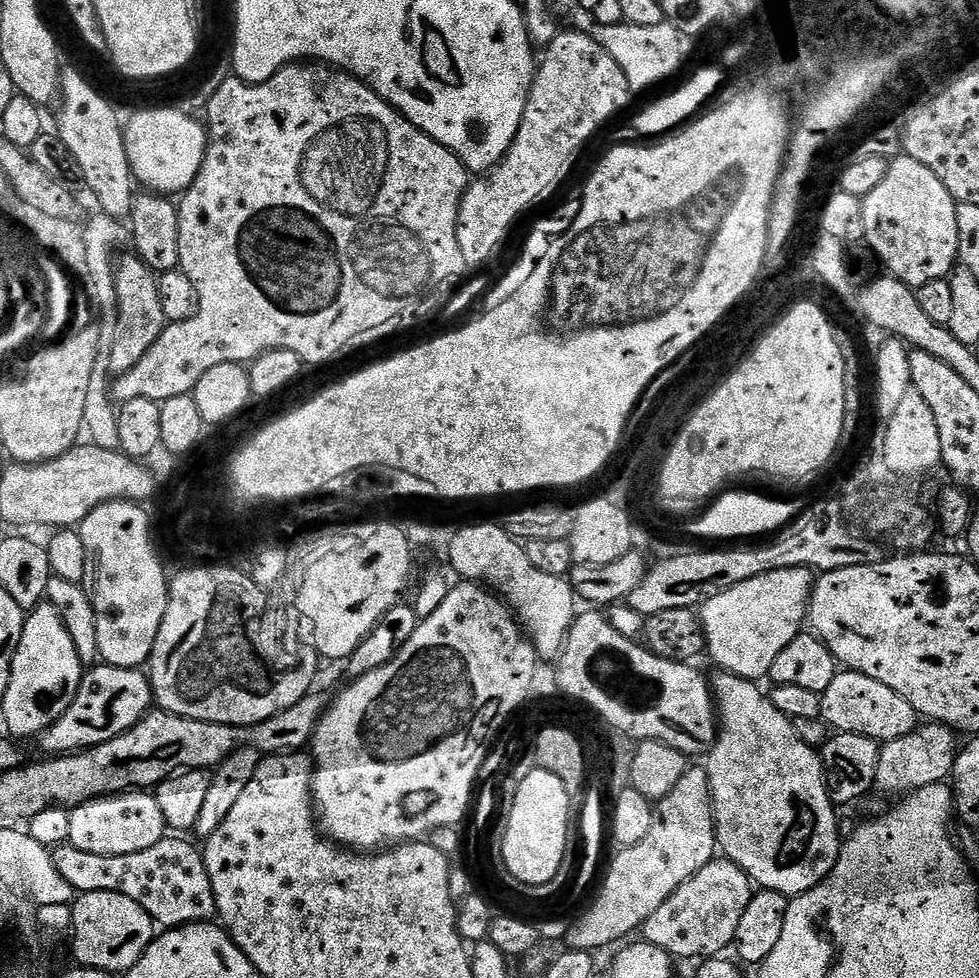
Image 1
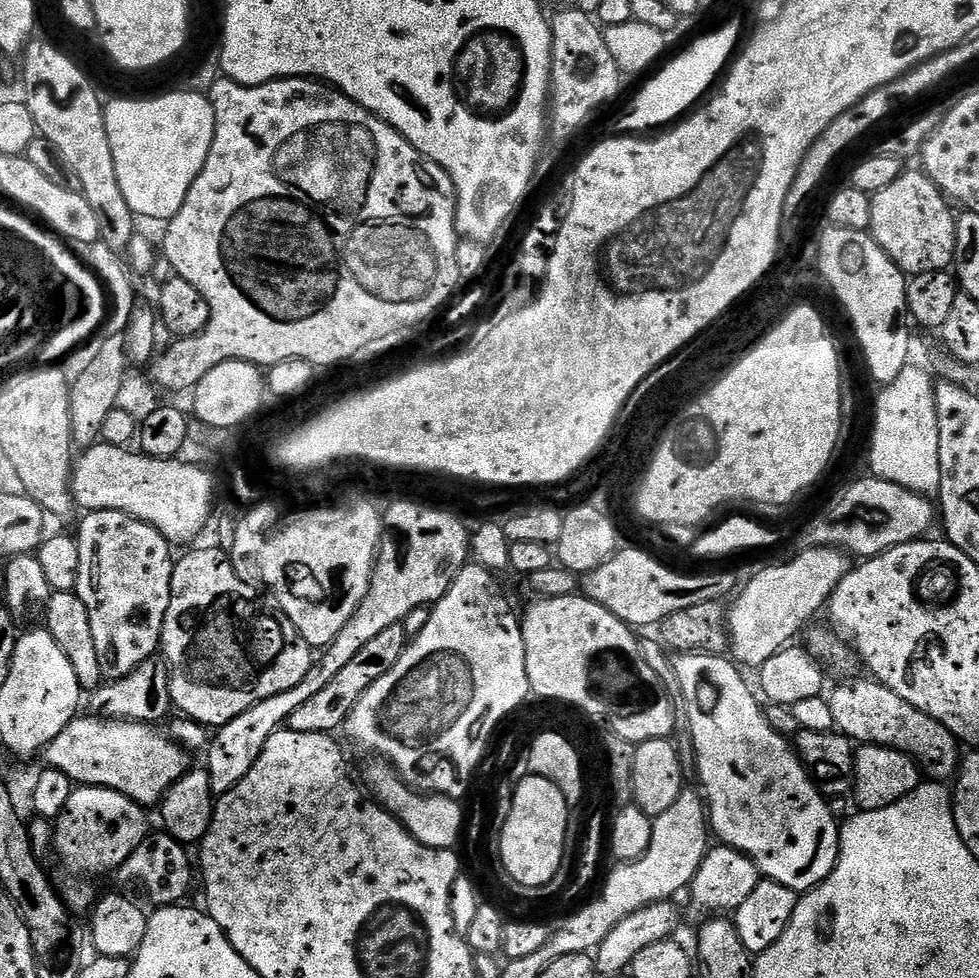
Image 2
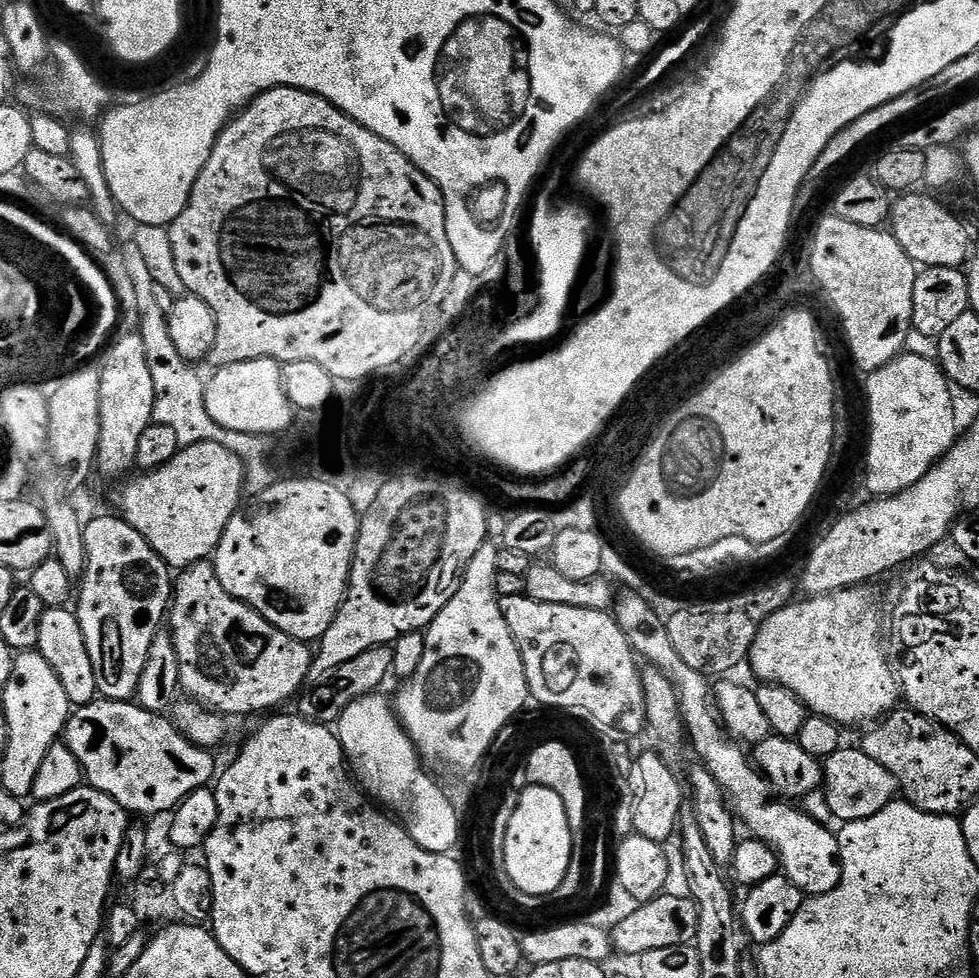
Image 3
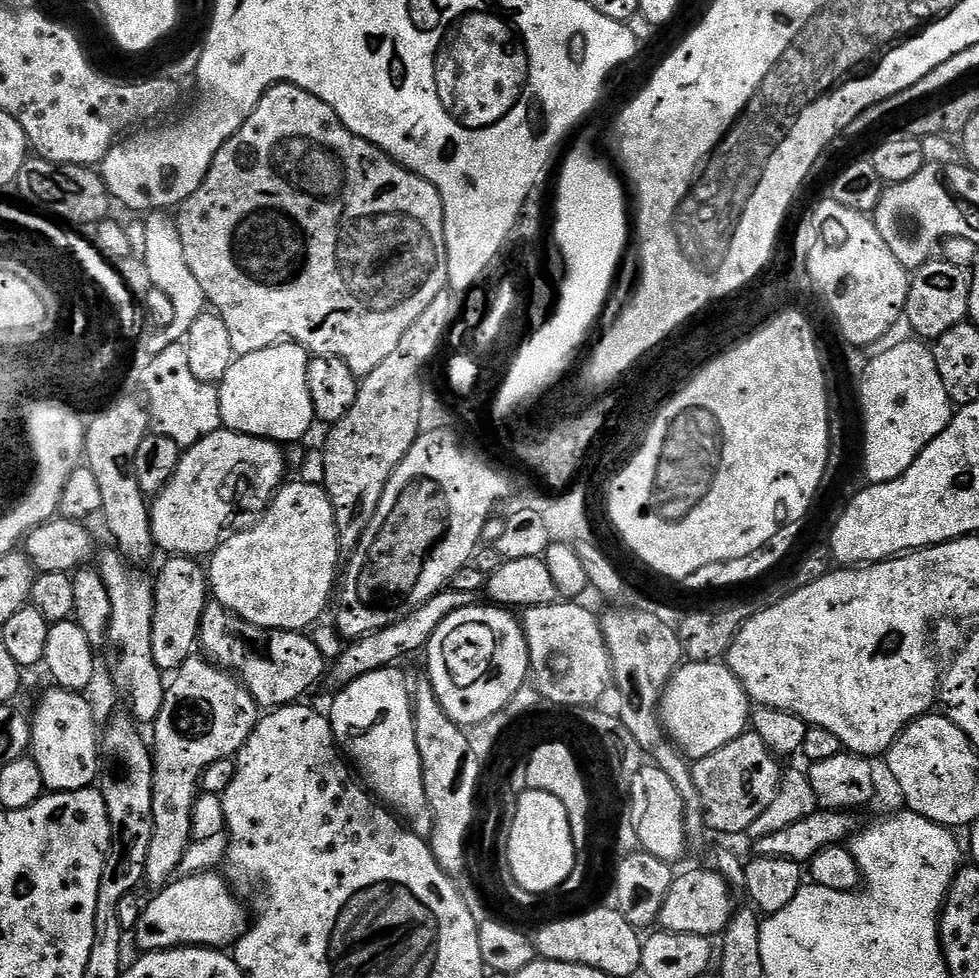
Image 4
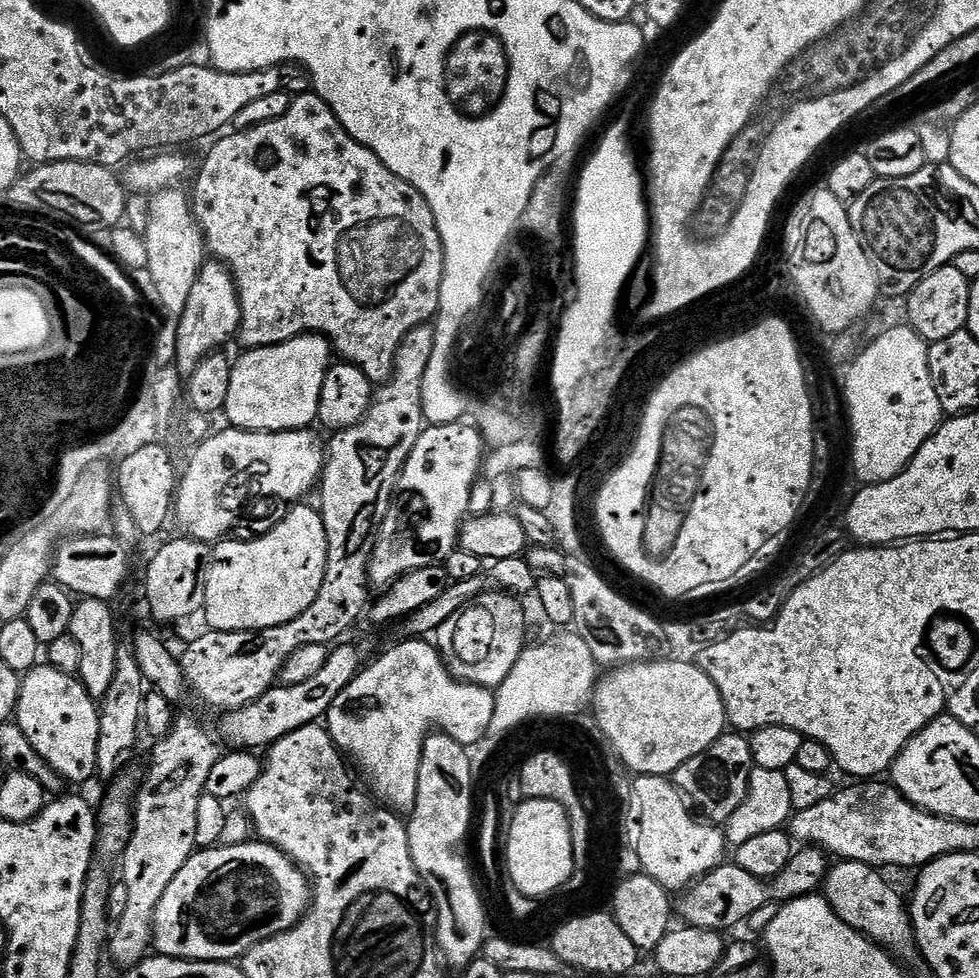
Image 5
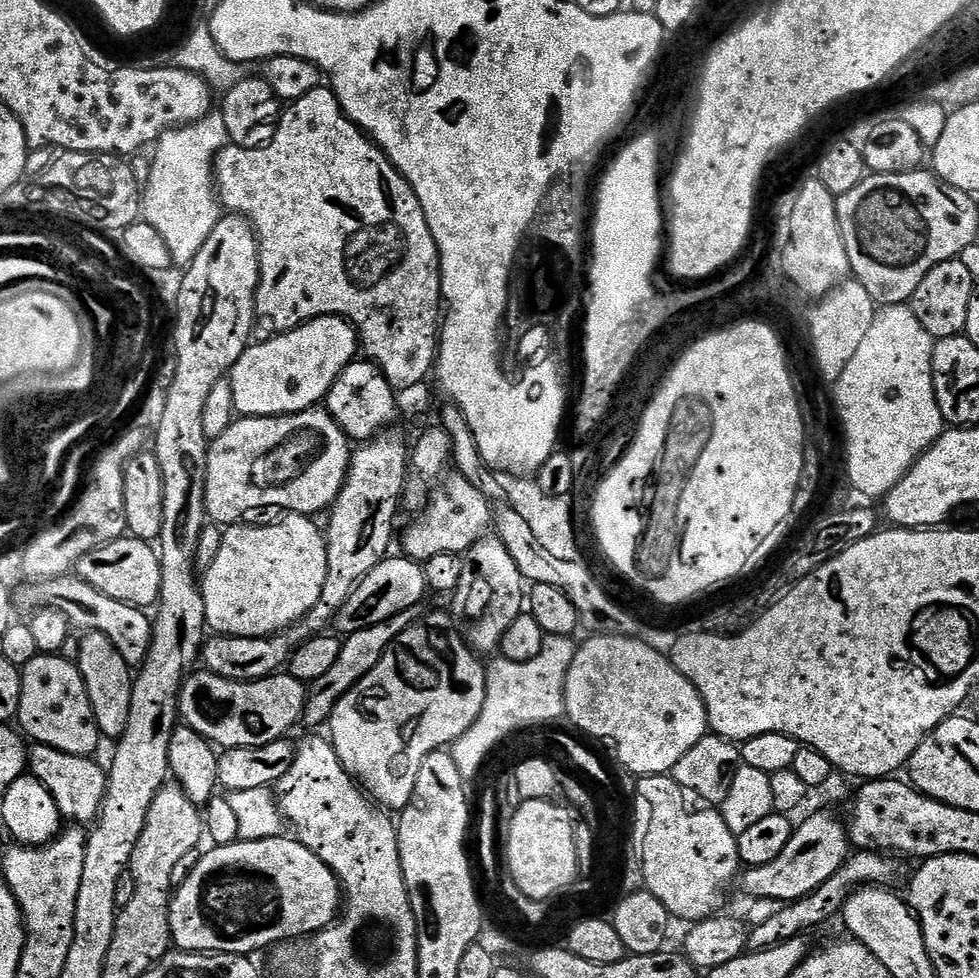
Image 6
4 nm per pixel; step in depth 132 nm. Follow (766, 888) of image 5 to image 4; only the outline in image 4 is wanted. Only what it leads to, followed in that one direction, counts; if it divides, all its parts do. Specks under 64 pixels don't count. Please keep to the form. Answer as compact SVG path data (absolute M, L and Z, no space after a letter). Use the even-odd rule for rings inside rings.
M696 868L693 872L684 872L675 877L660 907L658 924L665 932L694 934L716 938L723 933L724 927L732 920L734 890L724 881L724 877L715 870L707 872Z

